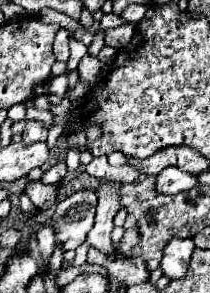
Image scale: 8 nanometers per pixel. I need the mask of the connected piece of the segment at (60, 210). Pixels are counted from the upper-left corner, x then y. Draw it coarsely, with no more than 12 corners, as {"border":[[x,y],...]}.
{"border":[[78,190],[54,208],[56,240],[76,250],[94,224],[96,192]]}

